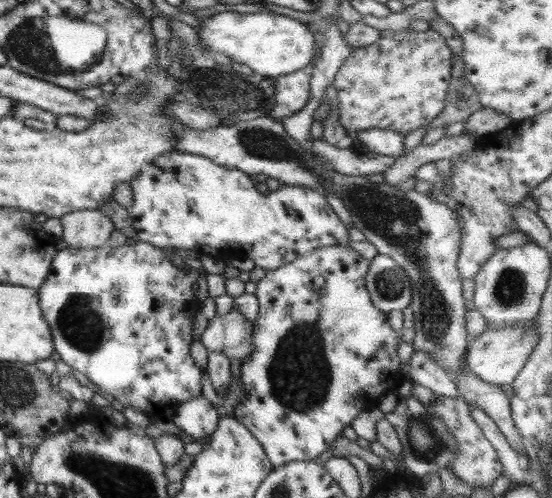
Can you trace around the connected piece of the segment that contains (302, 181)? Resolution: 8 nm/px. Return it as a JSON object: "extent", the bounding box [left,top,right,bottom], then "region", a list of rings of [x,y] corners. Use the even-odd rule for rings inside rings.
{"extent":[175,116,532,468],"region":[[[266,116],[204,130],[175,124],[175,136],[178,152],[203,155],[214,163],[240,169],[249,175],[265,173],[282,185],[314,189],[325,198],[328,194],[340,197],[366,240],[379,254],[388,255],[409,277],[412,290],[409,307],[416,325],[412,344],[414,352],[433,353],[435,363],[453,377],[458,395],[492,418],[527,468],[532,460],[529,441],[515,428],[511,399],[504,394],[501,386],[486,383],[465,366],[470,341],[465,329],[467,309],[462,296],[462,279],[456,267],[461,248],[460,227],[450,207],[442,205],[428,193],[400,191],[390,184],[372,183],[368,176],[344,175],[334,168],[321,166],[313,153],[304,153],[301,145],[289,137],[282,123]]]}

